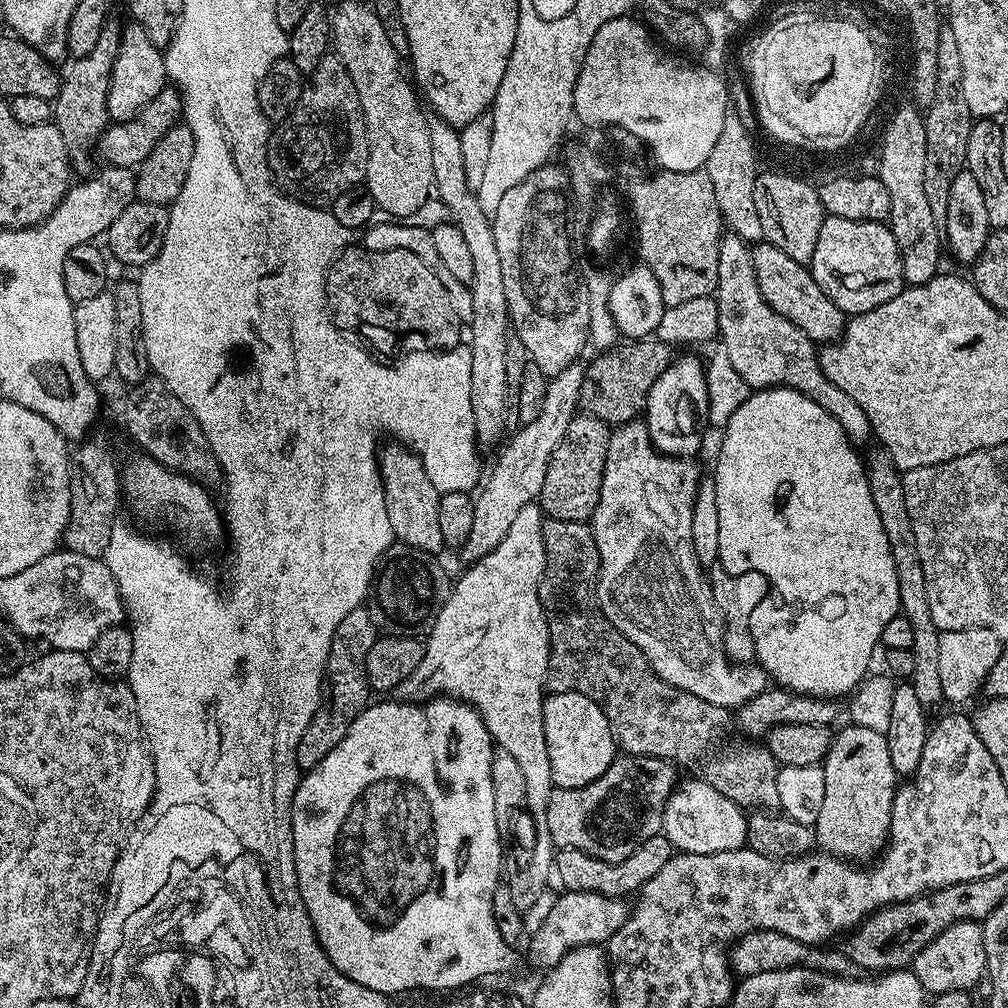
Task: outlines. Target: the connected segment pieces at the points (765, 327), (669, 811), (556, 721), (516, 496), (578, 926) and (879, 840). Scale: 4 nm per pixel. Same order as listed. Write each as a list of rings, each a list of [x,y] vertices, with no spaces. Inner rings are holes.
[[[721,235],[718,250],[718,282],[714,297],[717,302],[718,340],[724,343],[721,344],[723,352],[730,358],[734,370],[738,370],[738,374],[742,374],[749,389],[793,388],[794,391],[801,392],[803,396],[818,402],[818,406],[826,409],[836,419],[838,426],[842,426],[842,430],[853,445],[861,446],[860,444],[873,439],[872,427],[866,414],[862,414],[862,406],[858,406],[858,402],[854,402],[854,398],[850,398],[850,394],[838,390],[838,386],[834,386],[834,382],[830,382],[821,370],[817,345],[802,330],[798,330],[798,326],[794,326],[794,322],[782,318],[782,314],[775,312],[766,302],[766,298],[762,298],[762,290],[758,290],[758,278],[754,274],[752,248],[740,236]]]
[[[692,778],[689,784],[683,784],[673,791],[664,807],[662,834],[671,842],[673,849],[676,852],[718,854],[745,847],[748,839],[748,816],[745,809],[730,802],[730,798],[718,794],[714,786],[699,778]]]
[[[554,692],[545,699],[542,730],[546,734],[552,782],[557,788],[581,788],[594,782],[618,755],[606,714],[602,714],[594,701],[577,692]]]
[[[579,363],[571,364],[566,370],[551,377],[546,386],[546,398],[542,402],[542,414],[538,414],[534,422],[517,427],[517,432],[513,436],[511,433],[499,449],[500,457],[497,458],[492,473],[489,476],[487,473],[483,481],[484,492],[477,491],[474,496],[474,527],[470,529],[470,538],[466,538],[463,548],[458,552],[458,556],[468,560],[466,562],[475,562],[490,554],[490,550],[494,550],[498,542],[506,538],[506,530],[510,530],[510,522],[514,522],[518,510],[539,497],[550,458],[558,442],[562,442],[570,422],[578,414],[583,381],[584,368]]]
[[[561,891],[553,899],[550,914],[538,931],[531,933],[528,944],[528,956],[532,964],[541,970],[552,968],[572,948],[581,948],[587,944],[603,945],[626,922],[630,911],[623,899],[615,896],[603,896],[597,892]]]
[[[849,723],[847,727],[833,735],[832,745],[822,765],[826,778],[826,790],[814,825],[816,843],[827,855],[839,856],[841,860],[872,862],[884,851],[888,842],[892,803],[896,797],[898,777],[894,770],[894,762],[890,762],[890,746],[885,733],[878,730],[866,730],[854,723]]]

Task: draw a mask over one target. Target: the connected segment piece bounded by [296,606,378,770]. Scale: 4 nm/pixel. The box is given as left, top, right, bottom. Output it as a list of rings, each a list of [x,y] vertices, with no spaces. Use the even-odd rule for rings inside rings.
[[[361,606],[350,610],[342,622],[338,622],[338,630],[334,630],[334,638],[330,646],[328,661],[324,667],[324,686],[320,705],[310,722],[310,726],[298,738],[296,747],[296,767],[307,770],[318,766],[338,742],[346,734],[346,730],[354,722],[359,712],[364,711],[370,703],[370,689],[366,678],[366,654],[370,654],[370,646],[378,639],[378,629],[370,618],[367,607]]]

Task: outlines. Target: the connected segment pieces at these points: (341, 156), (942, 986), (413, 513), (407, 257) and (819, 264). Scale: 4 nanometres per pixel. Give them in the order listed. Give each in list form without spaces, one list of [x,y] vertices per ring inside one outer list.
[[[324,56],[314,71],[307,73],[298,102],[292,107],[291,114],[279,121],[277,128],[280,129],[277,132],[275,129],[268,141],[268,166],[281,193],[310,208],[328,208],[338,194],[346,194],[346,190],[359,188],[365,183],[368,135],[364,115],[358,102],[358,90],[354,90],[354,78],[350,78],[339,56]]]
[[[963,920],[951,924],[938,938],[929,944],[913,958],[910,970],[924,987],[925,993],[939,994],[942,992],[968,992],[986,976],[988,959],[986,946],[982,946],[982,927],[975,920]]]
[[[399,442],[381,443],[378,448],[380,480],[384,483],[386,514],[392,527],[392,535],[401,544],[409,544],[423,552],[440,554],[446,545],[442,530],[438,526],[438,502],[441,489],[428,477],[420,453],[412,451],[406,444]]]
[[[363,246],[345,247],[329,263],[322,292],[333,324],[341,330],[361,332],[376,348],[392,348],[396,336],[415,333],[424,335],[434,350],[449,350],[461,343],[462,325],[458,314],[454,314],[446,286],[410,250],[371,252]]]
[[[827,215],[821,224],[822,230],[818,230],[818,246],[814,246],[810,271],[814,282],[818,282],[818,286],[827,294],[830,302],[834,302],[834,306],[841,308],[849,317],[861,316],[864,312],[890,302],[890,298],[894,298],[905,288],[898,242],[894,242],[894,234],[887,223]]]

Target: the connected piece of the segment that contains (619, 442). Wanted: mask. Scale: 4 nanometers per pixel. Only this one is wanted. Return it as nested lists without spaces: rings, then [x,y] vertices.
[[[637,418],[628,424],[621,424],[612,432],[610,446],[606,450],[606,466],[602,474],[602,490],[598,498],[598,506],[594,510],[590,527],[592,537],[598,546],[600,555],[600,574],[596,578],[596,601],[600,603],[600,609],[604,611],[604,617],[638,650],[642,650],[644,657],[648,659],[648,664],[657,672],[667,684],[673,684],[675,688],[686,690],[706,702],[710,702],[719,708],[735,710],[741,704],[750,702],[756,696],[766,691],[770,684],[770,677],[763,668],[759,666],[733,666],[728,657],[724,655],[723,647],[719,643],[712,641],[712,636],[708,633],[708,624],[704,621],[704,616],[700,613],[700,607],[710,600],[710,584],[706,579],[705,569],[698,562],[694,554],[692,545],[692,519],[694,518],[694,498],[696,491],[702,479],[702,473],[692,465],[693,461],[688,458],[677,458],[674,456],[665,456],[654,450],[652,440],[648,436],[648,425],[643,419]]]

